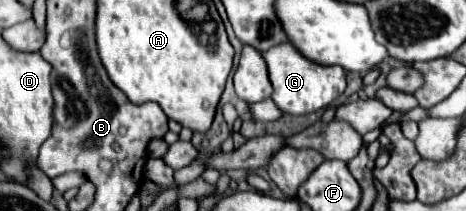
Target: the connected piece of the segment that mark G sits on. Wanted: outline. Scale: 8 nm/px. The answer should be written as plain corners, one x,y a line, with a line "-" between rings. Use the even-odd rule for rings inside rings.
277,45
263,53
269,69
269,79
273,85
271,99
275,105
289,115
307,115
329,107
345,91
345,71
339,65
319,65
303,57
293,45

